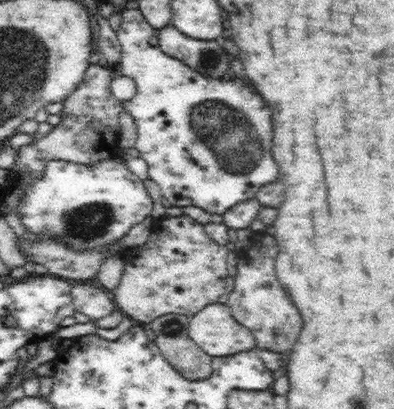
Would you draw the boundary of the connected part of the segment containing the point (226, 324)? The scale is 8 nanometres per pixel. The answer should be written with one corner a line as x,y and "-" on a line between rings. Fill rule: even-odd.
214,303
189,318
188,334
210,357
228,357
256,348
252,332
236,321
226,304

